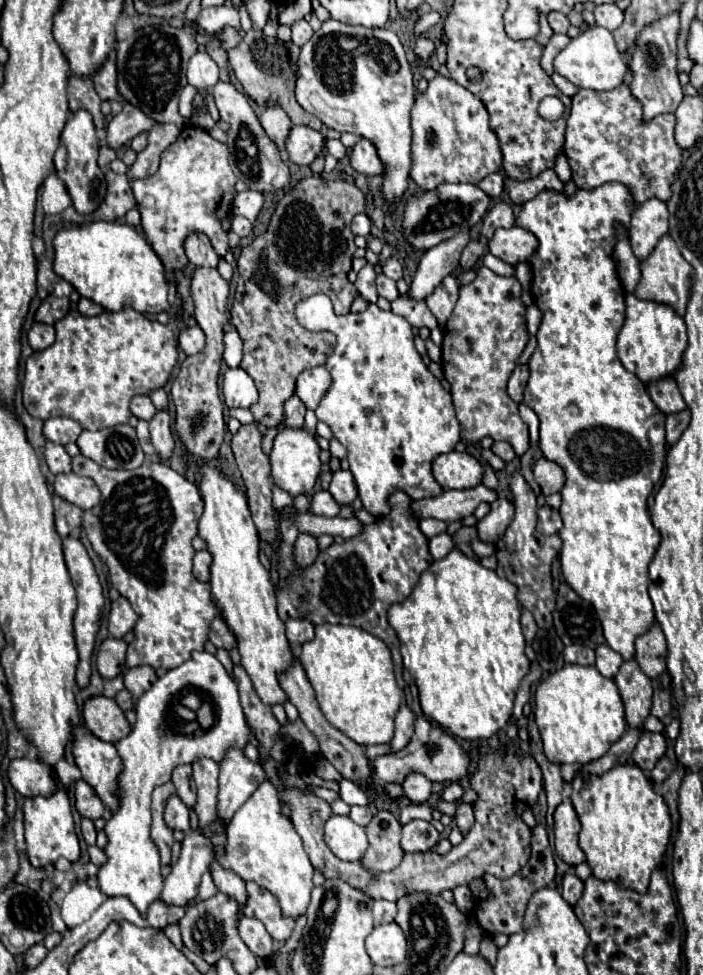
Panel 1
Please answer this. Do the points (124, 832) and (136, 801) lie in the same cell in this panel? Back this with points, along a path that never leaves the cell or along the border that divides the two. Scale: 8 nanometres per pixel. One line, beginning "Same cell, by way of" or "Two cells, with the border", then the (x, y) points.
Same cell, by way of (131, 816)

